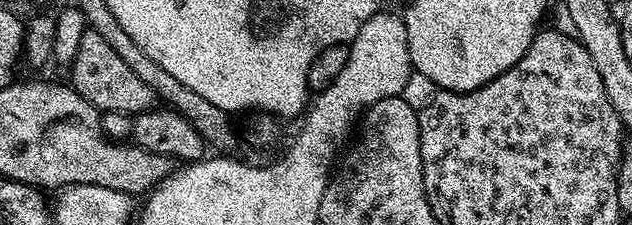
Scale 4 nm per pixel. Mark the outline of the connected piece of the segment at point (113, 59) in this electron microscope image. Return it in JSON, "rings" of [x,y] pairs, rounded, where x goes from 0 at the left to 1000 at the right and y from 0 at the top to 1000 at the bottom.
{"rings":[[[138,124],[128,160],[128,187],[123,200],[122,240],[109,289],[112,316],[111,378],[141,462],[147,462],[158,498],[177,489],[193,507],[209,516],[226,507],[247,467],[248,440],[242,391],[229,373],[214,324],[206,311],[204,284],[172,213],[172,191],[153,142]]]}

